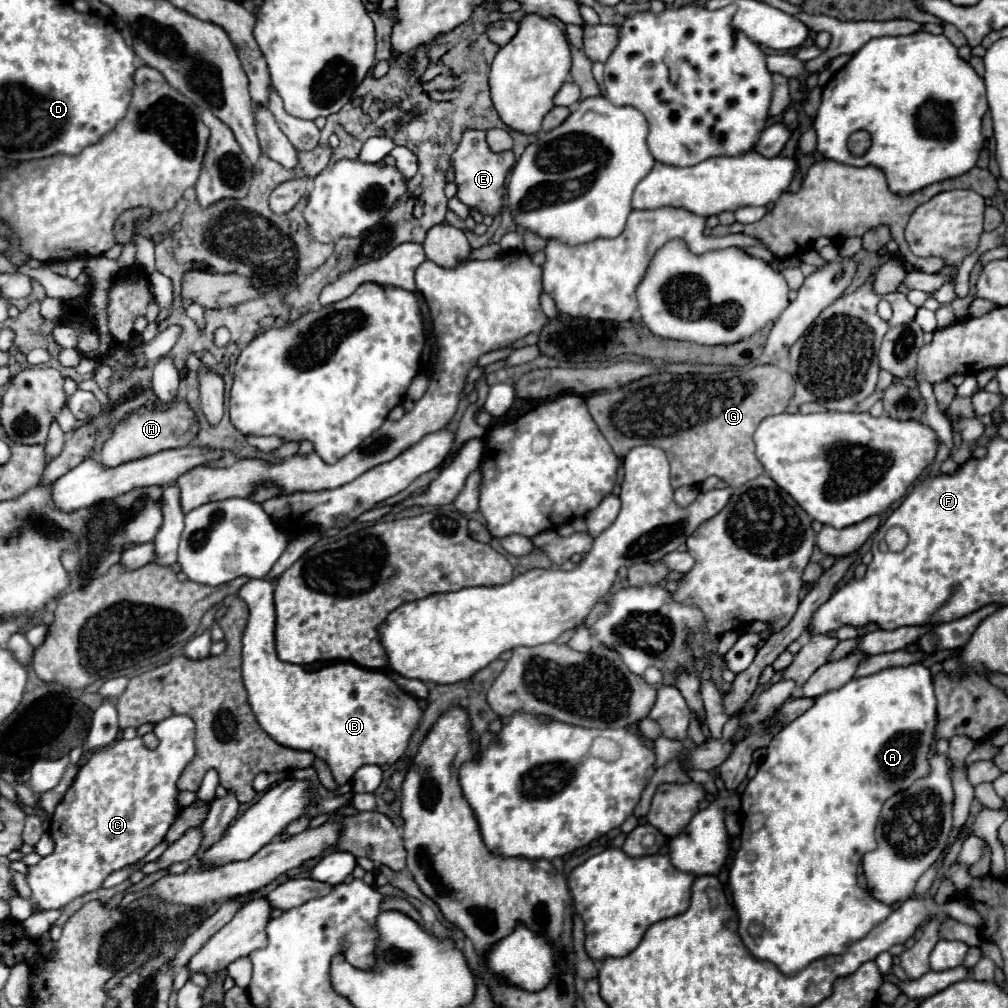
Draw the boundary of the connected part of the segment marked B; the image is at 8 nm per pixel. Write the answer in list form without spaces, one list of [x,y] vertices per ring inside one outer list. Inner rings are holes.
[[[250,578],[240,590],[242,598],[250,608],[248,626],[244,632],[242,650],[242,676],[248,690],[248,702],[260,722],[260,726],[282,746],[294,750],[310,750],[318,758],[326,760],[332,768],[334,780],[348,784],[354,772],[364,764],[394,764],[406,750],[412,732],[416,730],[422,710],[418,702],[402,692],[396,682],[392,682],[380,670],[358,668],[352,662],[334,662],[320,666],[318,670],[306,670],[300,664],[282,662],[274,650],[274,584],[266,578]]]

